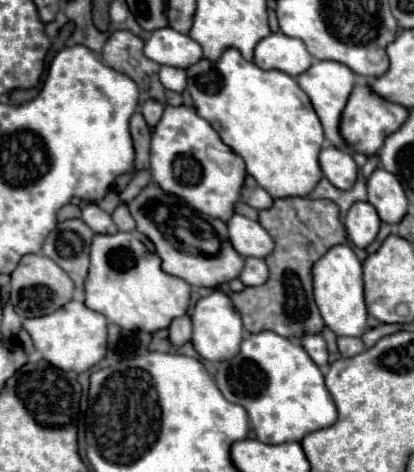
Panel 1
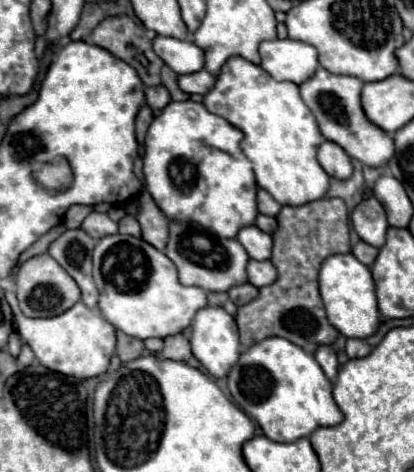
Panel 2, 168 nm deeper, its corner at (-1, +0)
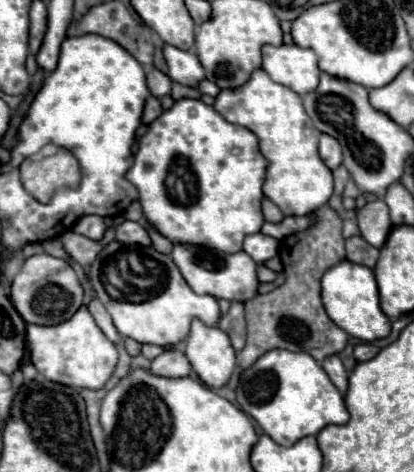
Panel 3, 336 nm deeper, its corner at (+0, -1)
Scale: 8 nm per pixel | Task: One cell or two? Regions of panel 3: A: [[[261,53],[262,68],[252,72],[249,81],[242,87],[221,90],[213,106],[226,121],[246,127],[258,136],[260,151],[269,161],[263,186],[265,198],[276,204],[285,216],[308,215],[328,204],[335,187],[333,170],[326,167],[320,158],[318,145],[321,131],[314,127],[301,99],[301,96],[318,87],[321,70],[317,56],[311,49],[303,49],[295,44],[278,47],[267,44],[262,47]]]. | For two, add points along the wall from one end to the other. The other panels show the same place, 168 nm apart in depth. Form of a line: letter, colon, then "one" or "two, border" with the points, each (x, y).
A: two, border (263, 68), (273, 80), (284, 84), (300, 96)

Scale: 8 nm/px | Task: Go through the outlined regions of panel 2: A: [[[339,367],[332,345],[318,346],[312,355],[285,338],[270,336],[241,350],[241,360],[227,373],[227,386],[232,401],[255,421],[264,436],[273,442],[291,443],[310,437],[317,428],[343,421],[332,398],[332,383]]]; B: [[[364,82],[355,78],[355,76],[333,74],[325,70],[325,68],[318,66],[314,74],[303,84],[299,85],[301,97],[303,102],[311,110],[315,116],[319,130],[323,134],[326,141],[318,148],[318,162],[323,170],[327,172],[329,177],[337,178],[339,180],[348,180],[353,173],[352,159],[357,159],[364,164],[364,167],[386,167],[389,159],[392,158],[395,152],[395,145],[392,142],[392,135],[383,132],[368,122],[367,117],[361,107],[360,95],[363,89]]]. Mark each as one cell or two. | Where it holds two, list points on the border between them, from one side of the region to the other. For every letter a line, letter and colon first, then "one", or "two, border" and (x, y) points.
A: two, border (314, 355), (314, 359), (332, 382)
B: two, border (326, 141), (334, 141), (352, 158)

